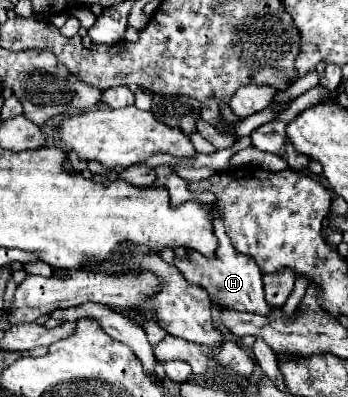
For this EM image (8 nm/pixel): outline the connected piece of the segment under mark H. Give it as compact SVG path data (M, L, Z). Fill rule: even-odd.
M215 229L215 235L219 237L219 249L215 253L215 259L207 259L195 251L189 251L189 261L175 259L175 267L185 275L189 283L201 285L215 307L225 307L225 309L235 309L235 311L249 311L249 313L259 313L259 315L269 315L271 307L265 301L263 295L263 279L261 271L255 263L253 257L243 255L233 249L225 229Z

